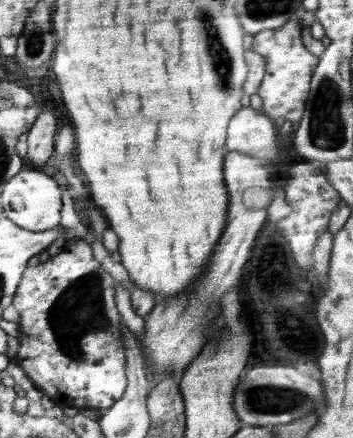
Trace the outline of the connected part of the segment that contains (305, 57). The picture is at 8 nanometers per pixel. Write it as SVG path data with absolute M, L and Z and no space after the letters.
M291 16L290 20L276 30L263 30L253 35L251 50L265 56L266 72L257 94L263 101L262 109L273 118L285 118L291 122L300 122L309 94L309 80L319 62L319 57L305 50L301 42L301 24Z

